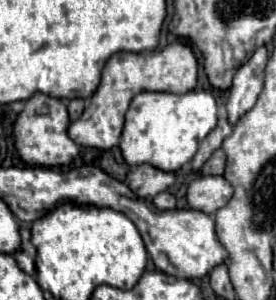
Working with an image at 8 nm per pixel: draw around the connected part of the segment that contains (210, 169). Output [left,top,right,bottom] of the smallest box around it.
[201,149,225,175]

